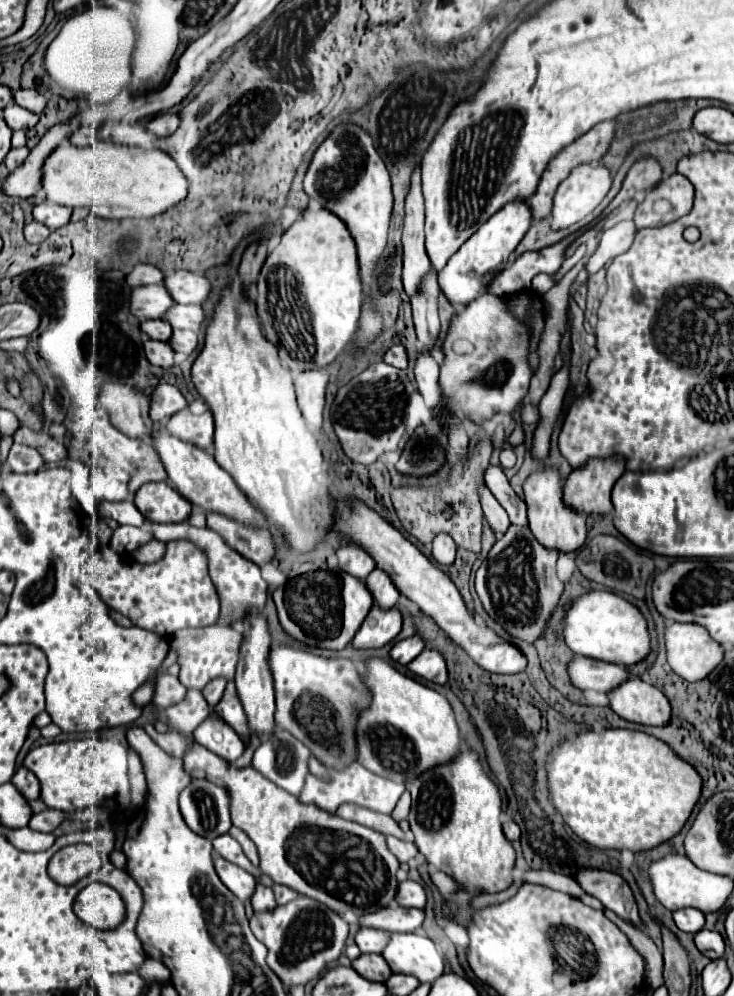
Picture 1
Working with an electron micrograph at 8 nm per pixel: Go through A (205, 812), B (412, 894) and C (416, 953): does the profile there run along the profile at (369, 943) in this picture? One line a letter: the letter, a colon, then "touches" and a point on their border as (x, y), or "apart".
A: apart
B: apart
C: touches (386, 944)

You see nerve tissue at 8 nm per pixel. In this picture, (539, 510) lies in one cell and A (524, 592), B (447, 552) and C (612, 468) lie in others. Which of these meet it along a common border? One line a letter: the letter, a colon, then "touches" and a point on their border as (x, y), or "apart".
A: touches (532, 532)
B: apart
C: touches (569, 503)

